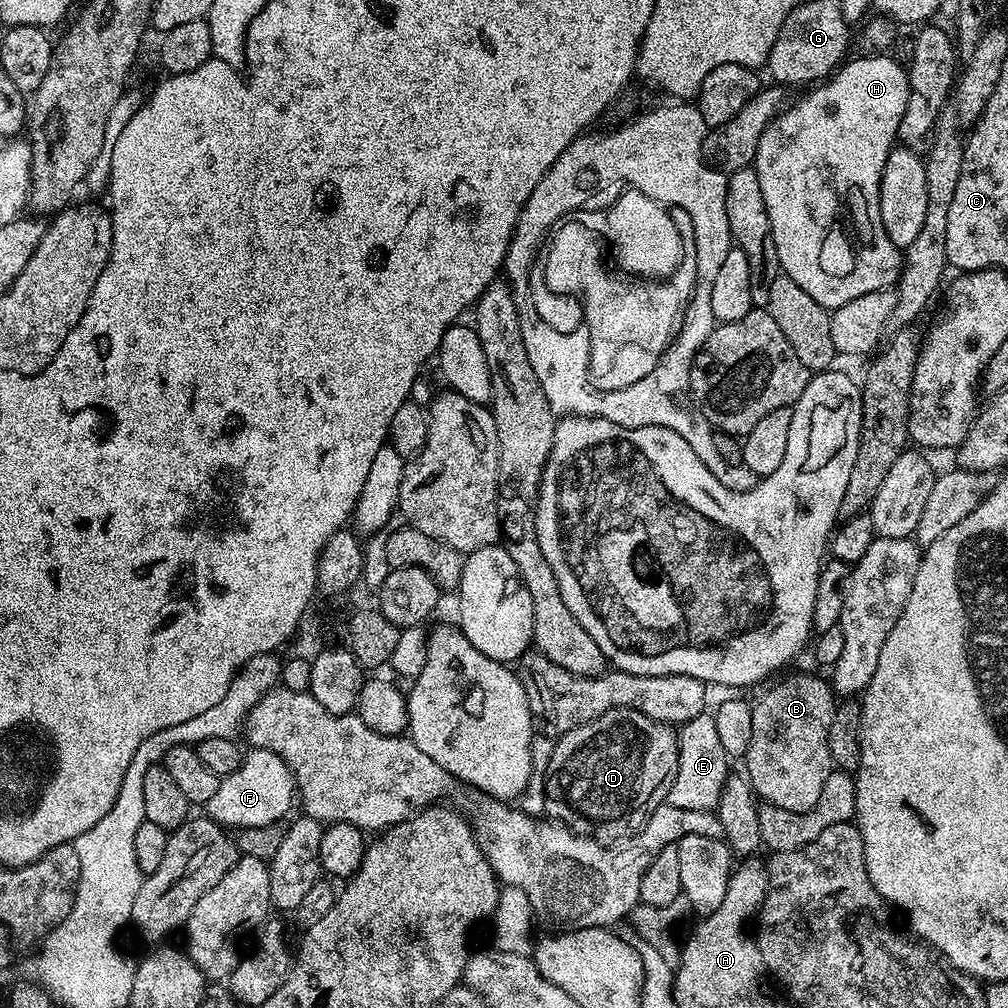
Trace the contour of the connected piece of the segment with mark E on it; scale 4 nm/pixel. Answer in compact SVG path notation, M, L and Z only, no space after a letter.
M701 714L679 725L680 754L678 774L668 791L667 803L682 806L686 810L710 812L719 806L720 792L730 773L730 758L722 750L718 729L714 727L714 715Z

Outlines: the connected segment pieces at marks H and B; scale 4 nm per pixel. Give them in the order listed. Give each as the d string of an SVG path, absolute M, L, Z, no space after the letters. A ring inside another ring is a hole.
M888 54L857 55L855 59L849 59L823 82L809 87L805 91L809 92L793 108L788 106L781 111L774 121L774 126L762 130L754 161L756 184L760 187L760 200L764 203L761 204L762 210L768 215L768 227L774 238L774 250L778 254L780 272L794 278L794 282L798 282L798 286L802 286L802 290L806 290L806 294L814 298L814 302L829 310L846 306L846 302L862 294L870 294L870 290L892 288L900 277L905 258L905 253L896 248L894 242L890 242L882 226L879 207L875 203L867 204L864 201L864 184L879 185L886 158L897 143L896 131L902 122L902 114L906 114L908 73L903 63L900 65L898 61L891 60ZM818 138L850 140L848 146L844 146L850 148L850 156L846 158L842 158L842 154L836 154L840 150L828 148L828 160L834 158L834 164L840 166L840 172L838 168L834 168L834 172L828 170L824 174L840 174L850 182L848 188L852 188L852 210L862 232L860 238L862 242L870 242L870 252L864 254L864 260L860 262L862 266L860 270L854 270L852 278L826 278L822 270L818 270L820 240L812 240L810 232L806 234L798 228L798 224L804 224L806 220L816 220L822 226L832 224L828 216L828 198L816 196L816 172L814 168L810 170L812 150L822 150L818 148Z
M788 676L778 681L760 701L752 704L754 738L750 738L750 750L742 760L748 763L746 777L761 801L795 812L810 810L814 802L818 802L822 786L826 786L826 778L830 778L834 770L828 735L837 703L832 685L825 677L823 680L820 676Z

